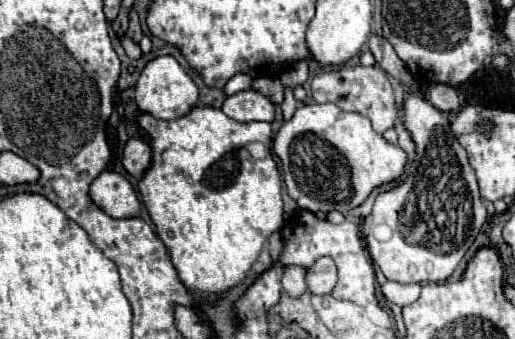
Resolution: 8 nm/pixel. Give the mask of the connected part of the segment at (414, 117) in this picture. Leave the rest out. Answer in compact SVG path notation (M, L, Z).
M407 94L403 122L417 144L417 158L409 168L409 176L397 188L377 196L369 222L367 250L387 280L399 284L443 282L471 248L487 212L467 154L441 110L425 100L423 94Z

